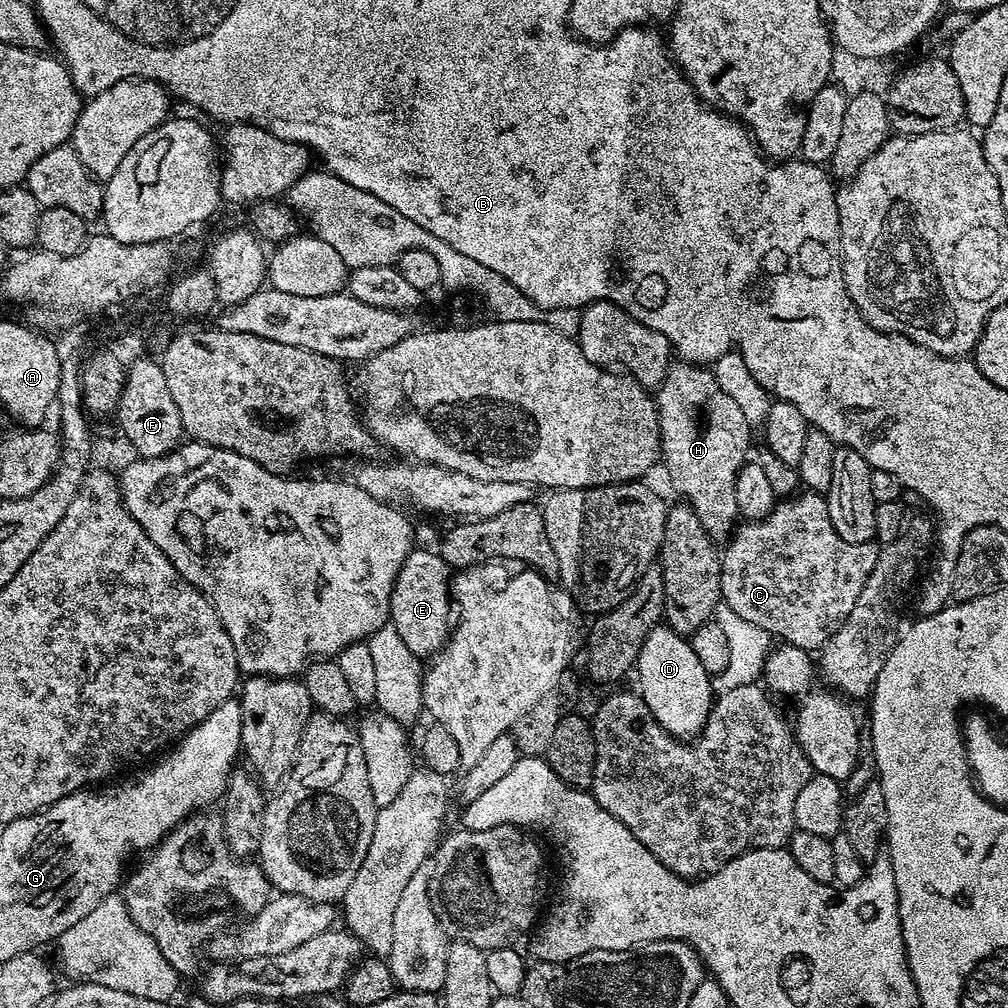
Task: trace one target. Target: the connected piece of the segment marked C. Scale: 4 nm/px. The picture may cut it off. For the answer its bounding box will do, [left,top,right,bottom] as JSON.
[720,490,880,650]

